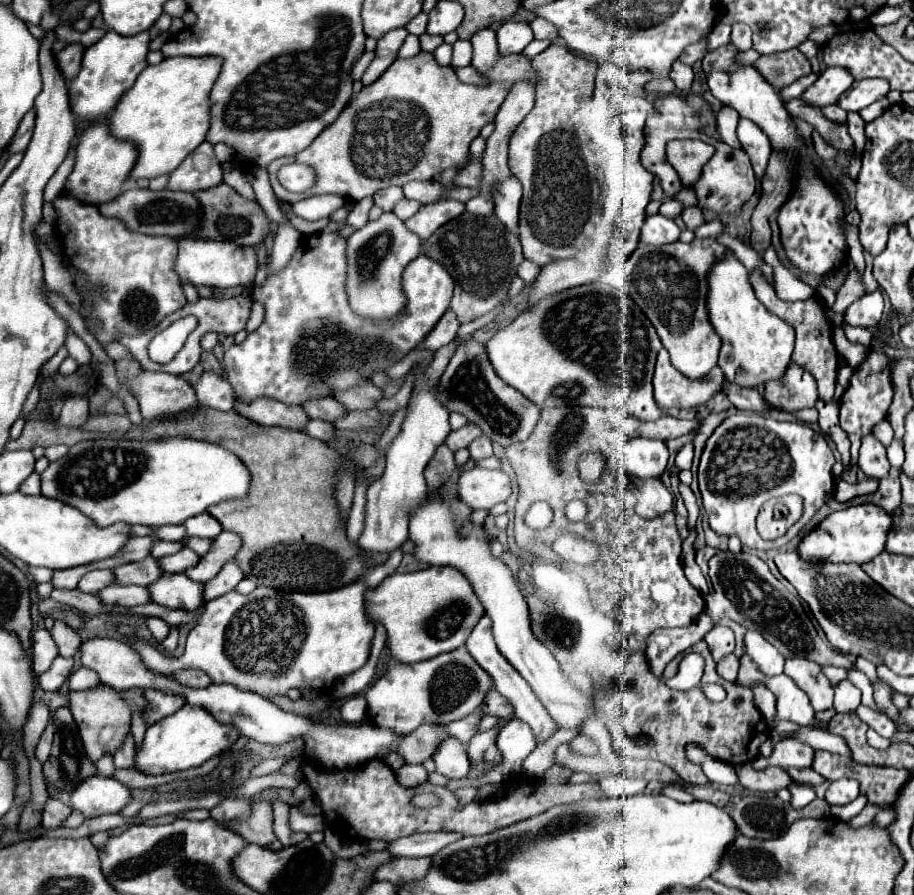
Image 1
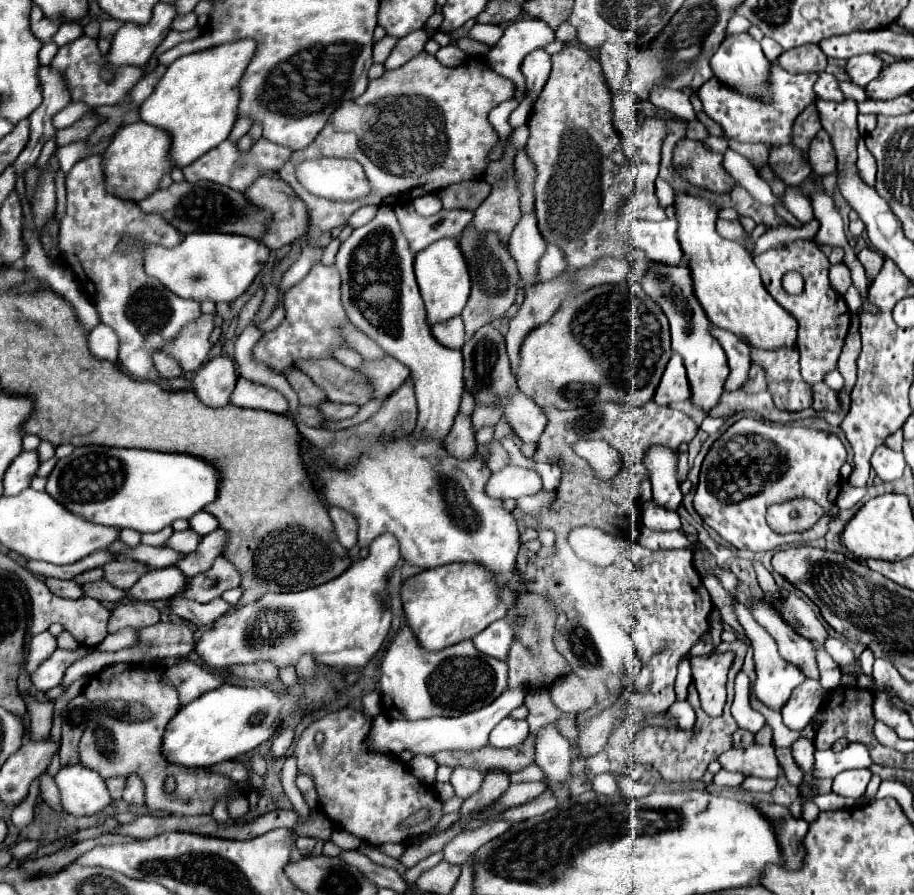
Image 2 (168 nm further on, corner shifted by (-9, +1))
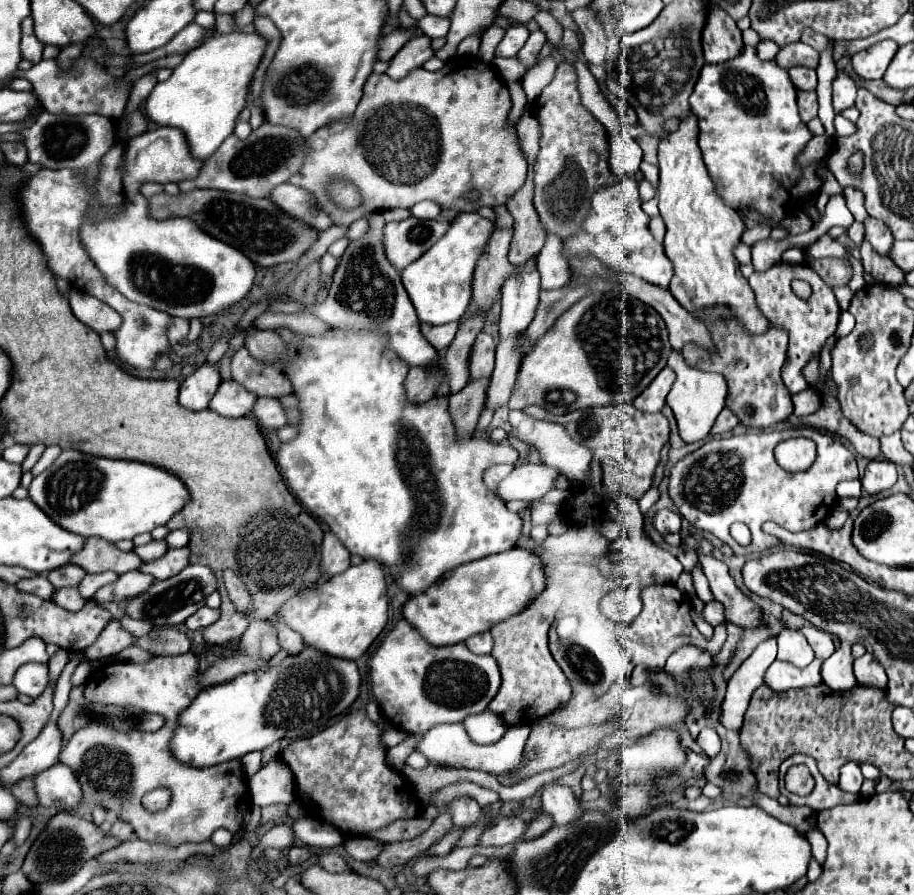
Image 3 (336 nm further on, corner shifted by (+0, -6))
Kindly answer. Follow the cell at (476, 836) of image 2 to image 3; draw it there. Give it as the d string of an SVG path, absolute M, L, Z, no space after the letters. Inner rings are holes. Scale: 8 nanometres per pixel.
M501 817L495 825L489 825L481 839L479 845L507 845L507 843L515 843L523 837L527 829L527 823L519 817Z

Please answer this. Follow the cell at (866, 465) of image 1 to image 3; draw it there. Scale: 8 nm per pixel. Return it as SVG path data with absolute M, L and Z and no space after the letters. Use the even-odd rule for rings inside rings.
M871 459L861 477L863 491L867 491L869 495L891 489L895 481L897 481L897 469L895 463L891 463L889 459Z

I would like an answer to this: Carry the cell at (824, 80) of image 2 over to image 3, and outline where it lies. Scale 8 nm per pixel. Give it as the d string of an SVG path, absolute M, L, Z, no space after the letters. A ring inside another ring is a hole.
M791 67L787 69L793 85L797 89L805 89L811 91L817 87L817 77L815 77L815 69L807 69L807 67Z

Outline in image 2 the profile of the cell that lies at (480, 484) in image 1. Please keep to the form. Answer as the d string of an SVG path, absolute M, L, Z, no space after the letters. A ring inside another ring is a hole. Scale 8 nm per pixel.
M506 466L500 472L494 472L486 484L486 494L490 498L506 500L536 494L542 490L542 480L534 470Z

